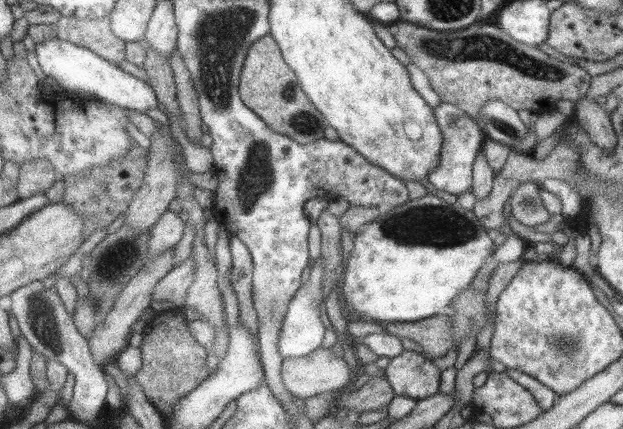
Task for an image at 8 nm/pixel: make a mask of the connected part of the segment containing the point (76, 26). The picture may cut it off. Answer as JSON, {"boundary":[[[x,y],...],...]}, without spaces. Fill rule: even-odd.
{"boundary":[[[109,16],[93,20],[62,18],[53,26],[60,40],[87,47],[113,65],[126,60],[125,42],[113,35]]]}

